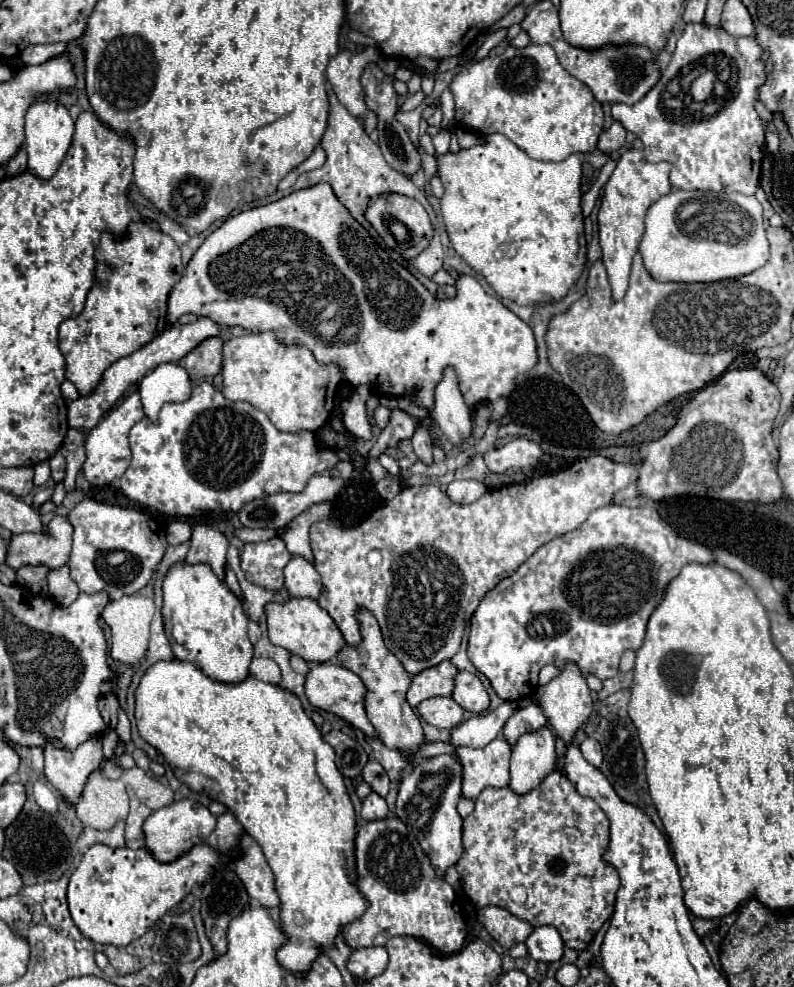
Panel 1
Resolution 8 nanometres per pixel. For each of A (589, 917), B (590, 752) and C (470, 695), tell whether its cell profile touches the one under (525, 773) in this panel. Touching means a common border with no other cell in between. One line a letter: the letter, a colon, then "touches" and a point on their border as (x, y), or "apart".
A: touches (532, 788)
B: apart
C: apart

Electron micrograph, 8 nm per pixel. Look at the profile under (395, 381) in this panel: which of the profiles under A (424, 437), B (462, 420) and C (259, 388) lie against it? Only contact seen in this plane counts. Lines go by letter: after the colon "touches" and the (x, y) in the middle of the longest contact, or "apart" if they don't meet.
A: apart
B: touches (458, 387)
C: touches (301, 346)

